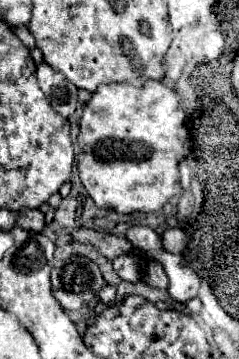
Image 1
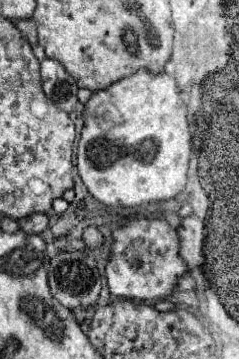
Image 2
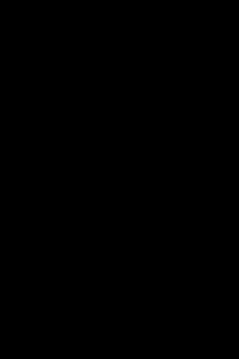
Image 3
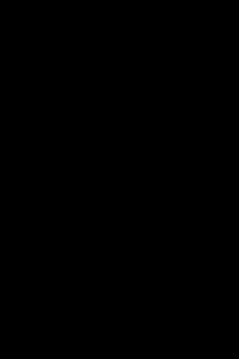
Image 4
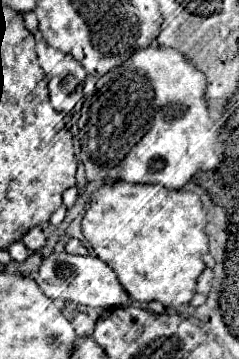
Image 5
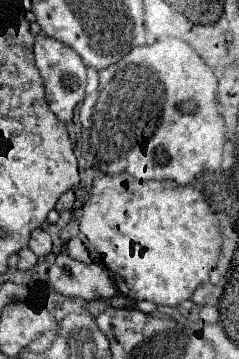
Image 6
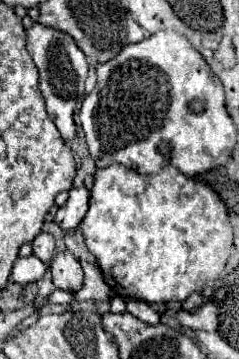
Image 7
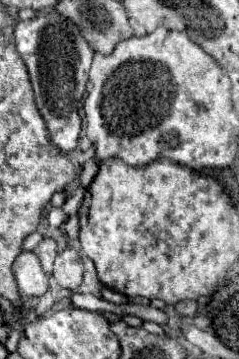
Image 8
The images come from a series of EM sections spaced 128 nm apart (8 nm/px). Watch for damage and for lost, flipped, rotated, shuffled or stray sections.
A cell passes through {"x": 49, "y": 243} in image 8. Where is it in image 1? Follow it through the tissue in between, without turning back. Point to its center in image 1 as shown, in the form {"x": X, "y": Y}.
{"x": 31, "y": 220}

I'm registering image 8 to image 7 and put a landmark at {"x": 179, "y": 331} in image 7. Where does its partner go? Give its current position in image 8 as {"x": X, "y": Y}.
{"x": 179, "y": 331}

